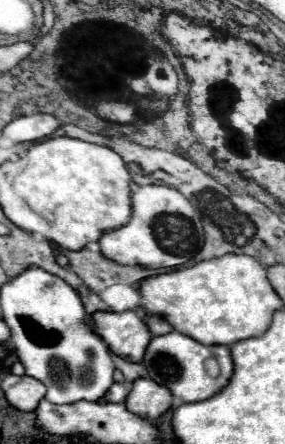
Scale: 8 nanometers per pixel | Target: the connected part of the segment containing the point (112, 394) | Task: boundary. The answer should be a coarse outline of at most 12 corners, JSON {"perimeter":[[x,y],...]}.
{"perimeter":[[114,383],[106,393],[106,401],[122,403],[128,397],[124,383]]}

